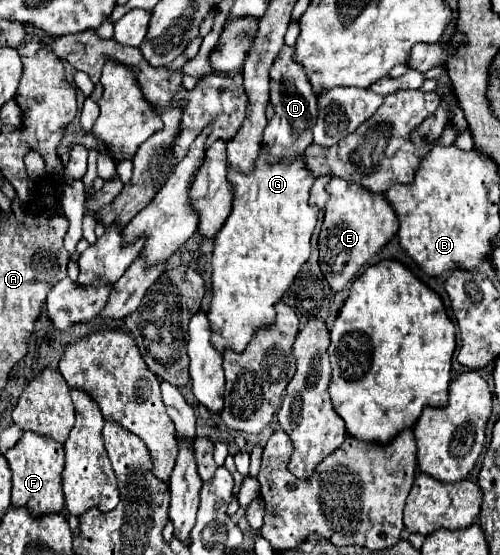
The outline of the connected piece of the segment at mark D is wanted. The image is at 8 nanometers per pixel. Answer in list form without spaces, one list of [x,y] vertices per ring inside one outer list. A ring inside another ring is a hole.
[[[283,45],[271,67],[269,77],[271,77],[271,105],[275,109],[275,117],[265,127],[263,143],[267,143],[275,159],[303,153],[313,143],[311,129],[317,119],[317,97],[311,89],[311,83],[307,81],[307,73],[303,65],[299,65],[293,59],[293,47]]]

